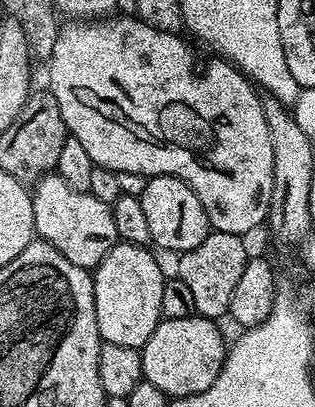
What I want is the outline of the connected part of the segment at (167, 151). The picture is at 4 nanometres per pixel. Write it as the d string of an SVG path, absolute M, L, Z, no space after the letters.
M110 16L105 20L70 20L67 21L70 22L67 26L65 24L59 29L58 35L56 36L55 47L52 48L52 54L48 61L48 67L50 67L50 86L48 86L48 90L49 93L56 96L56 100L60 104L60 116L64 116L64 124L66 125L69 137L80 140L80 145L88 151L88 156L92 156L95 166L112 168L118 172L136 172L137 174L144 174L147 176L163 174L164 176L179 178L181 182L188 184L188 188L192 188L192 192L196 192L200 204L204 204L204 212L208 216L210 225L214 230L228 232L229 234L249 235L249 230L254 230L261 224L261 222L263 225L263 223L267 221L270 213L270 201L272 200L272 140L268 140L268 124L264 120L264 108L262 107L263 99L261 97L258 98L259 91L256 89L254 83L251 82L241 70L237 70L235 66L230 65L229 62L223 60L221 57L211 57L211 62L205 62L204 59L198 58L197 52L194 51L184 39L182 39L182 36L160 32L156 28L144 24L137 16L118 16L122 18L114 17L115 16Z

